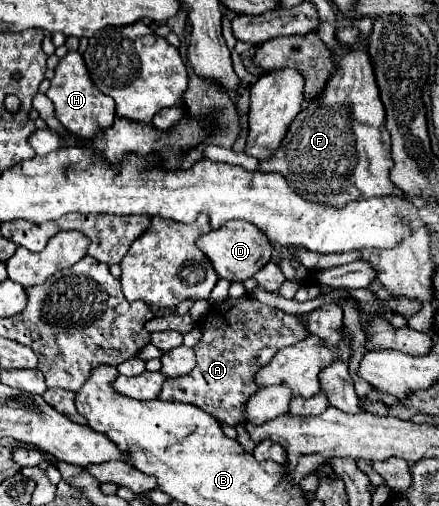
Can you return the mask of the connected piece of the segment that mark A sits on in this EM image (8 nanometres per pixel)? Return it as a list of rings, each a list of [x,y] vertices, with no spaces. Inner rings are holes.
[[[245,293],[239,299],[227,297],[211,307],[215,309],[201,319],[203,337],[193,345],[197,355],[195,369],[183,377],[165,379],[159,399],[197,405],[217,421],[225,421],[235,427],[245,421],[245,403],[259,389],[255,373],[265,367],[279,349],[305,339],[307,327],[301,315],[289,315],[277,307],[263,305],[251,293]]]

